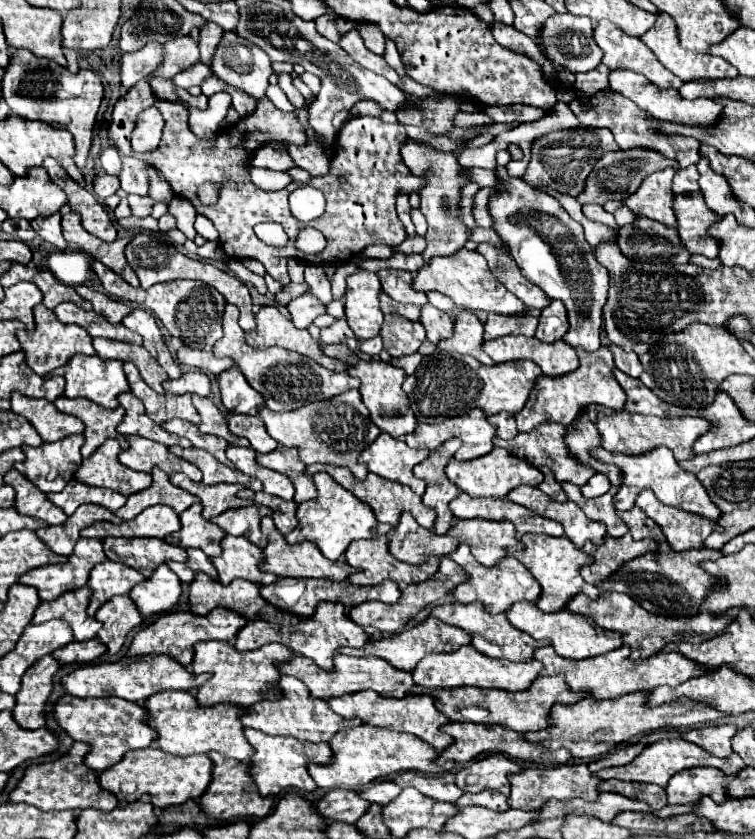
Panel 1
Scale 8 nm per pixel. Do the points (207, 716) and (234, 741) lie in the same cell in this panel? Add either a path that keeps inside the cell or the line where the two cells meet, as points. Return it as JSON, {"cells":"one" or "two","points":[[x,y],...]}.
{"cells":"one","points":[[221,730]]}

